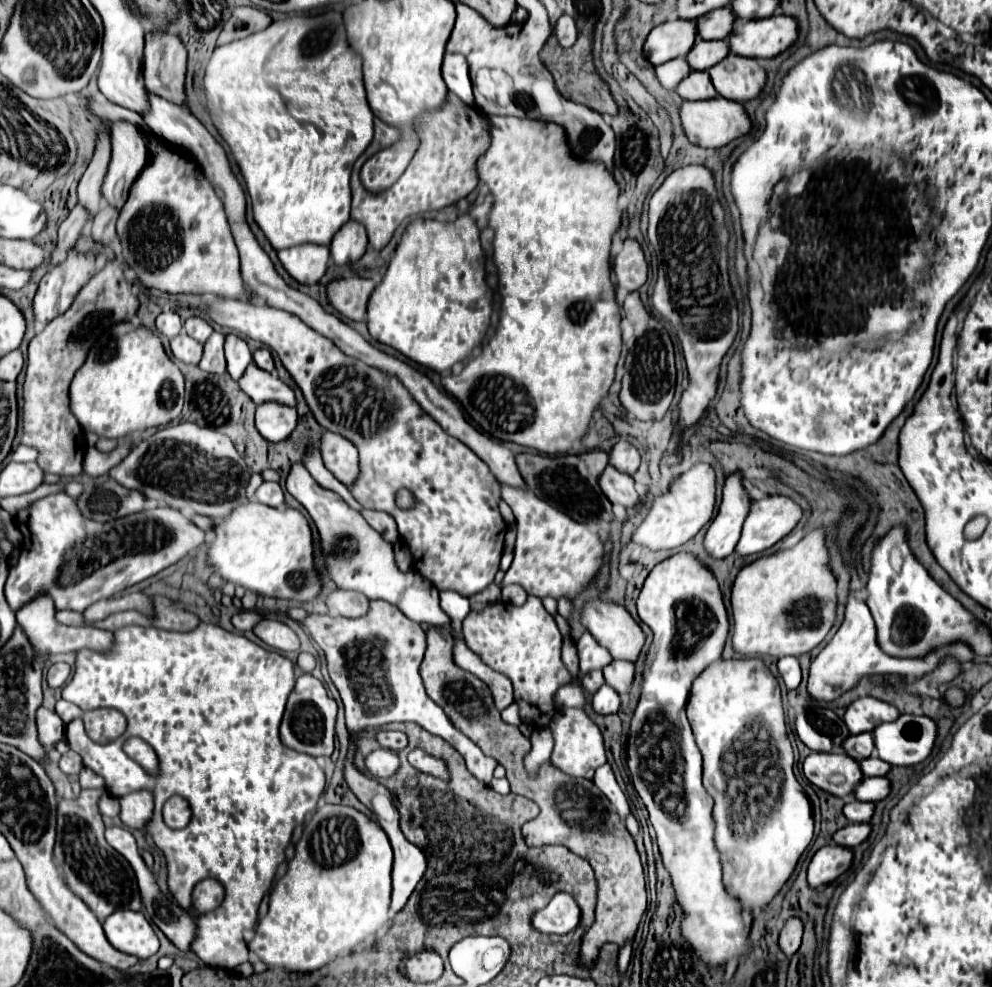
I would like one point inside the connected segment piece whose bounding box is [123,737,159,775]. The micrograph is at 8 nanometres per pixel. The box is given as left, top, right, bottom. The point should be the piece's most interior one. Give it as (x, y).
(134, 747)

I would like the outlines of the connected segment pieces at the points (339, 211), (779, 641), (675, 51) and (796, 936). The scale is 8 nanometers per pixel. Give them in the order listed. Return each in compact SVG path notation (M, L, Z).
M326 11L326 13L314 15L314 17L280 19L280 21L274 21L268 29L264 29L260 33L254 33L246 39L222 45L214 51L212 59L208 61L204 79L206 79L204 89L206 89L208 109L210 109L212 121L214 121L216 129L220 131L220 135L230 145L236 163L242 165L240 171L244 175L244 181L246 181L246 187L248 187L248 193L252 199L254 219L260 225L260 229L266 233L272 247L276 251L280 251L280 249L288 249L288 247L302 245L302 243L330 245L334 233L350 219L350 173L352 173L352 165L364 153L364 149L370 145L372 135L374 135L374 131L372 131L374 115L372 115L372 109L366 101L366 89L364 89L364 81L362 81L362 55L354 53L354 49L350 49L350 45L346 41L346 27L344 27L342 13Z
M822 527L810 531L794 547L764 555L746 565L732 587L734 651L744 657L802 655L824 641L836 621L838 583L826 549Z
M676 19L654 27L644 43L644 49L650 63L660 65L664 61L686 55L694 47L696 37L698 37L698 27L694 19L692 21Z
M790 917L784 923L782 931L780 931L780 947L782 947L782 951L788 957L792 957L800 947L800 939L802 939L802 921L798 917Z

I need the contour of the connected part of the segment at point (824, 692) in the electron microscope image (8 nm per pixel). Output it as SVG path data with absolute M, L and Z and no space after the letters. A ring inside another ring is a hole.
M850 595L848 605L846 605L844 623L840 625L840 629L836 631L832 641L818 653L818 657L810 665L808 695L816 701L830 703L830 701L836 701L840 695L844 695L846 691L850 691L862 677L868 677L874 673L898 673L898 675L918 679L918 677L924 677L926 673L932 673L938 667L938 663L944 661L946 657L954 657L958 663L970 665L970 661L974 659L974 653L962 643L952 643L952 645L940 647L938 655L928 655L924 661L922 659L894 659L894 657L886 655L876 643L874 619L866 607L866 603L862 603Z

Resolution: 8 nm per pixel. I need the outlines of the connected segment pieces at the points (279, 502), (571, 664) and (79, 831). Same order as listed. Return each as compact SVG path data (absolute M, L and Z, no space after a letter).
M262 483L256 491L256 499L260 503L266 503L270 507L276 507L276 509L284 509L286 503L284 503L284 491L278 483Z
M564 639L564 645L562 645L562 661L570 669L570 673L576 677L578 675L578 651L576 651L576 645L570 639Z
M92 791L92 801L58 799L58 835L54 847L56 865L62 869L68 887L96 913L102 923L108 915L120 909L142 909L142 899L136 875L128 861L104 839L104 823L98 813L98 799L102 791Z

